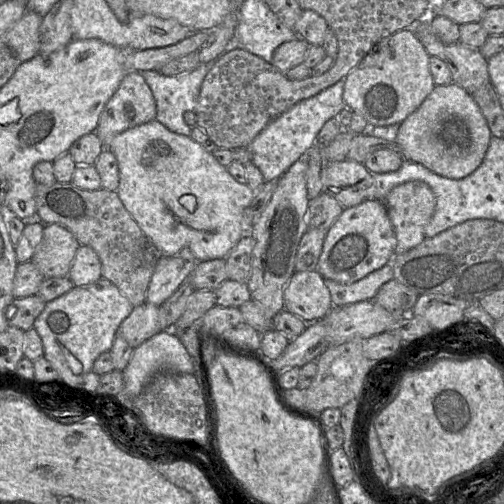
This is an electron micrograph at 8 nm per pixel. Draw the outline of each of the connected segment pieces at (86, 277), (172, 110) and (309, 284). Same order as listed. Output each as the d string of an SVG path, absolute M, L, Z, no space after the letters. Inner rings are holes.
M80 245L67 275L74 286L95 283L101 275L101 261L90 246Z
M215 61L204 64L200 63L195 70L176 76L165 76L155 70L138 71L149 85L156 101L155 120L162 123L167 129L174 133L190 136L192 128L184 122L183 115L186 111L195 112L201 85L214 62Z
M298 271L284 289L284 309L306 323L325 317L333 303L325 279L317 271Z

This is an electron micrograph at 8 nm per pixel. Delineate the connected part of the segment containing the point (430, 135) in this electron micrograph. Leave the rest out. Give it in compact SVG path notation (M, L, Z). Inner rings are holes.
M452 82L434 87L417 110L399 125L395 141L404 160L420 163L436 174L450 179L462 179L481 165L491 137L487 120L472 95ZM454 119L463 123L467 130L468 143L462 147L449 145L441 138L444 124Z

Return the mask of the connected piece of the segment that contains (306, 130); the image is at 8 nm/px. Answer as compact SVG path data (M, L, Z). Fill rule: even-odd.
M345 78L320 93L304 99L271 121L247 146L252 153L251 162L261 171L265 182L279 179L297 160L301 159L315 143L315 138L323 125L346 108L343 100Z

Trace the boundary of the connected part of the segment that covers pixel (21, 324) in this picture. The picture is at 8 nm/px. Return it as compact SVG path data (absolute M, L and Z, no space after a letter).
M38 295L14 298L5 308L5 318L9 326L24 332L33 327L35 319L42 313L46 302Z

